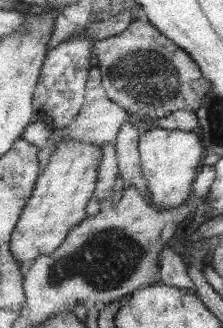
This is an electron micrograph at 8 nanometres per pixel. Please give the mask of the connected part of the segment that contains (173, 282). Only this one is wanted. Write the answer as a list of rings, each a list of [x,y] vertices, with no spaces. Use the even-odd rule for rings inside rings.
[[[167,244],[158,253],[158,265],[161,275],[159,282],[171,287],[183,288],[195,294],[195,286],[186,273],[186,267],[178,254],[175,254]]]

